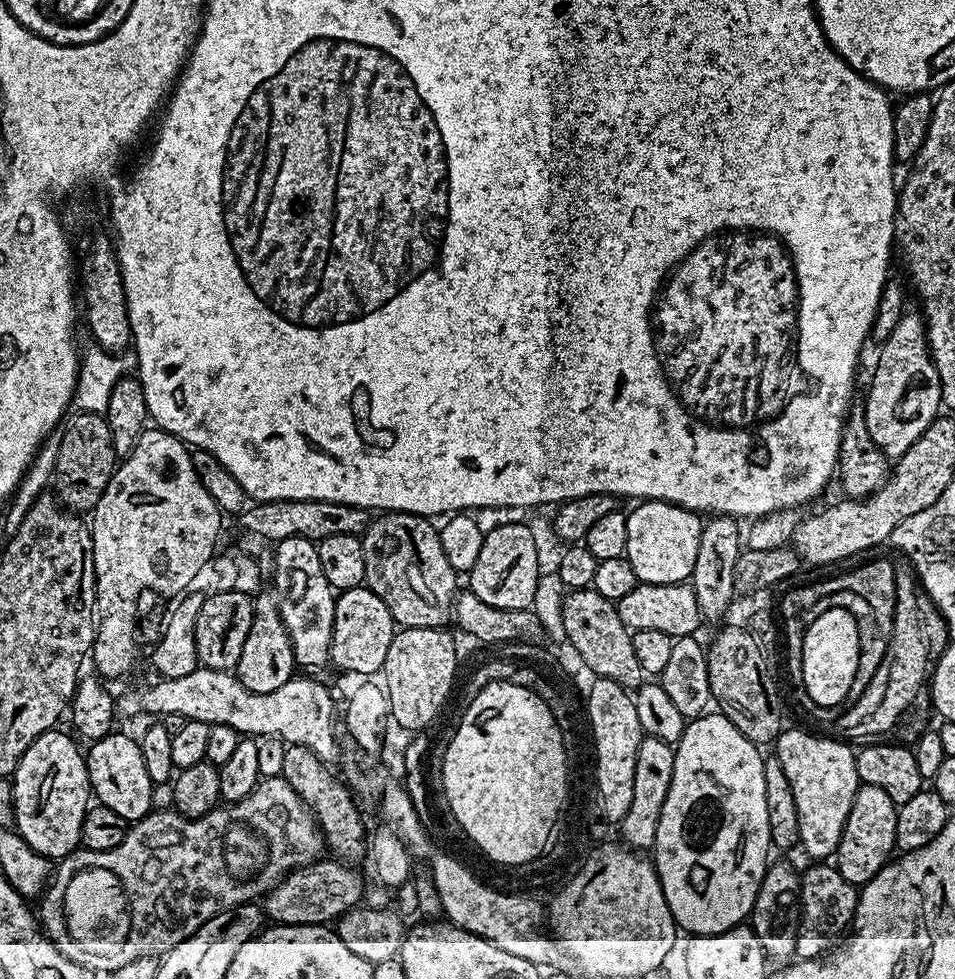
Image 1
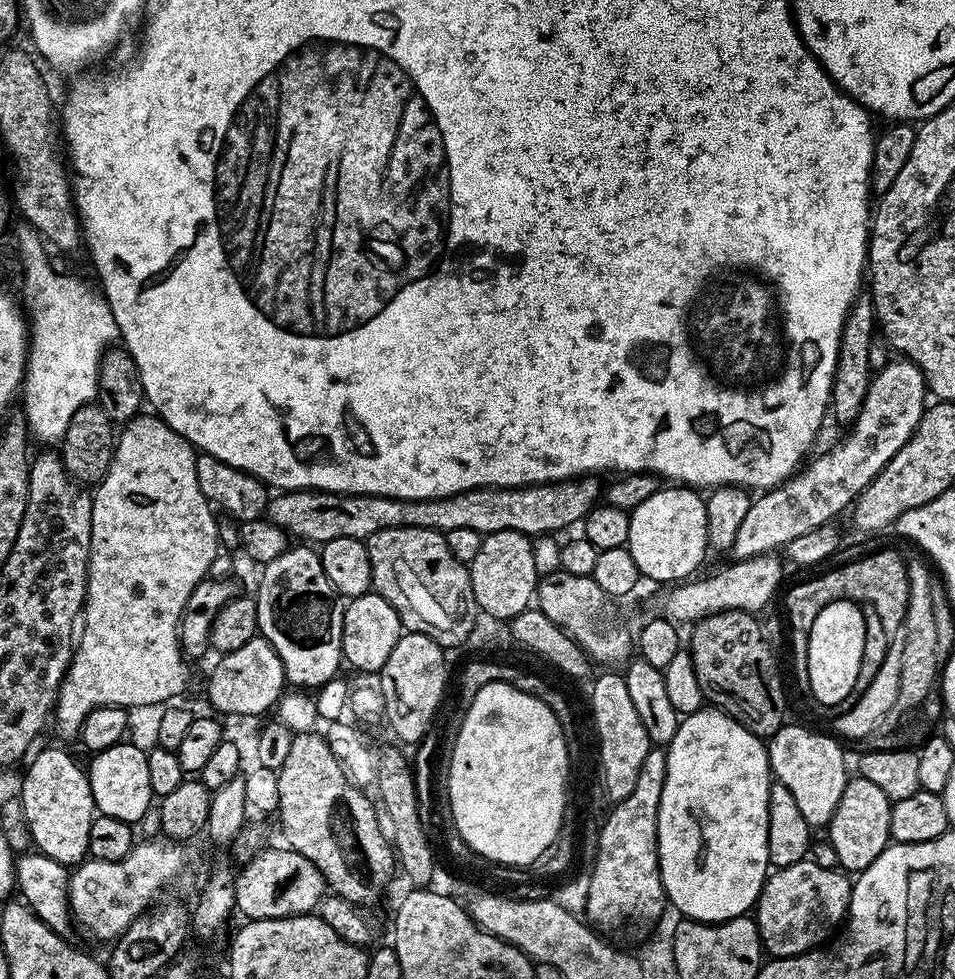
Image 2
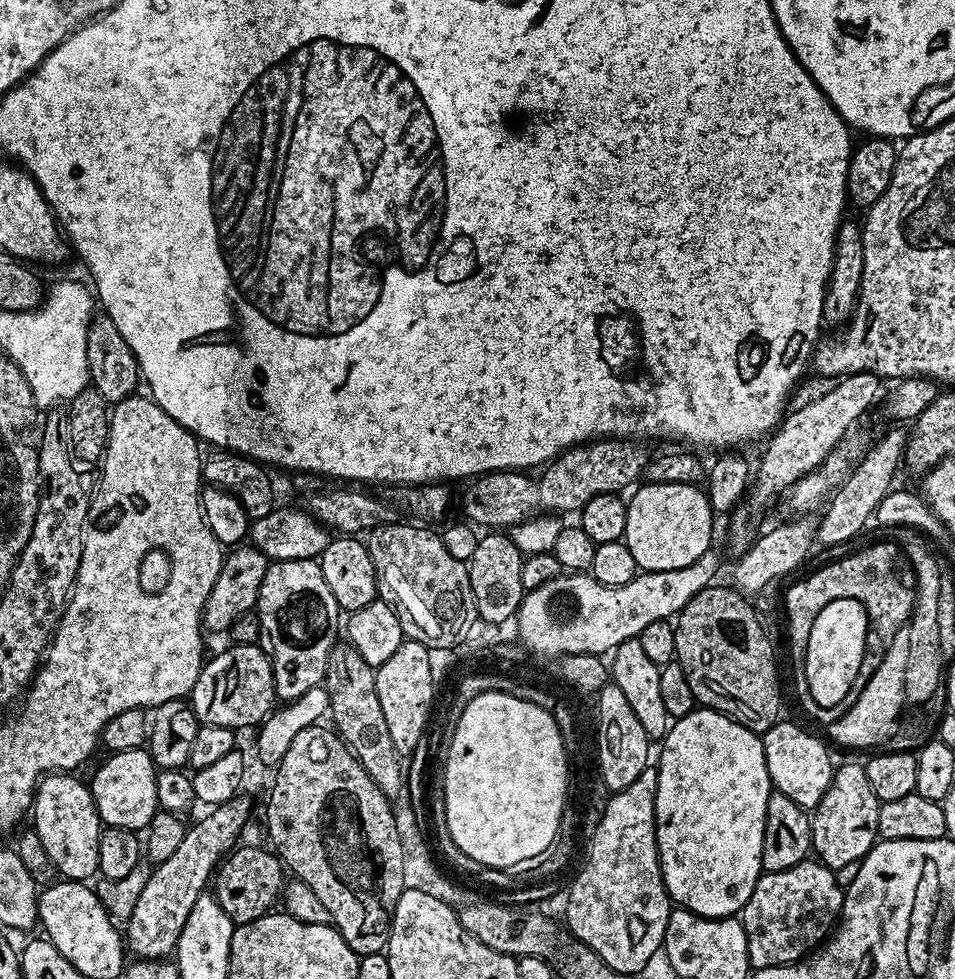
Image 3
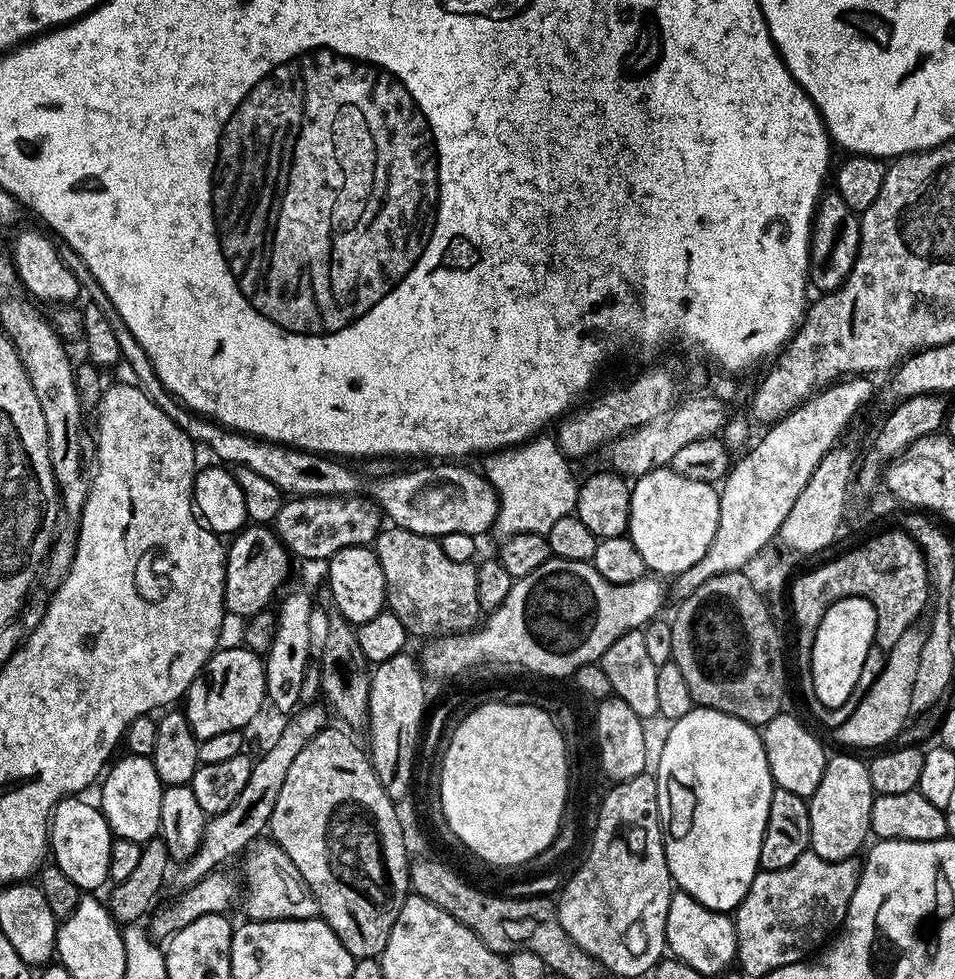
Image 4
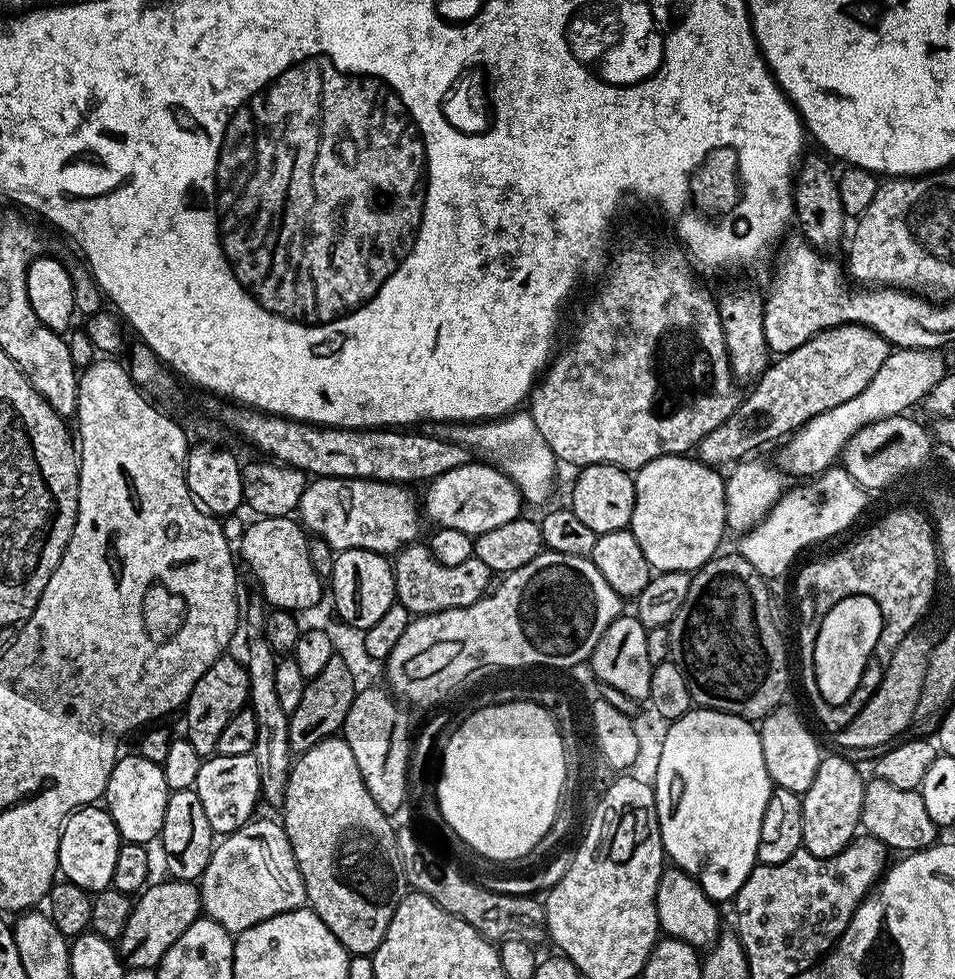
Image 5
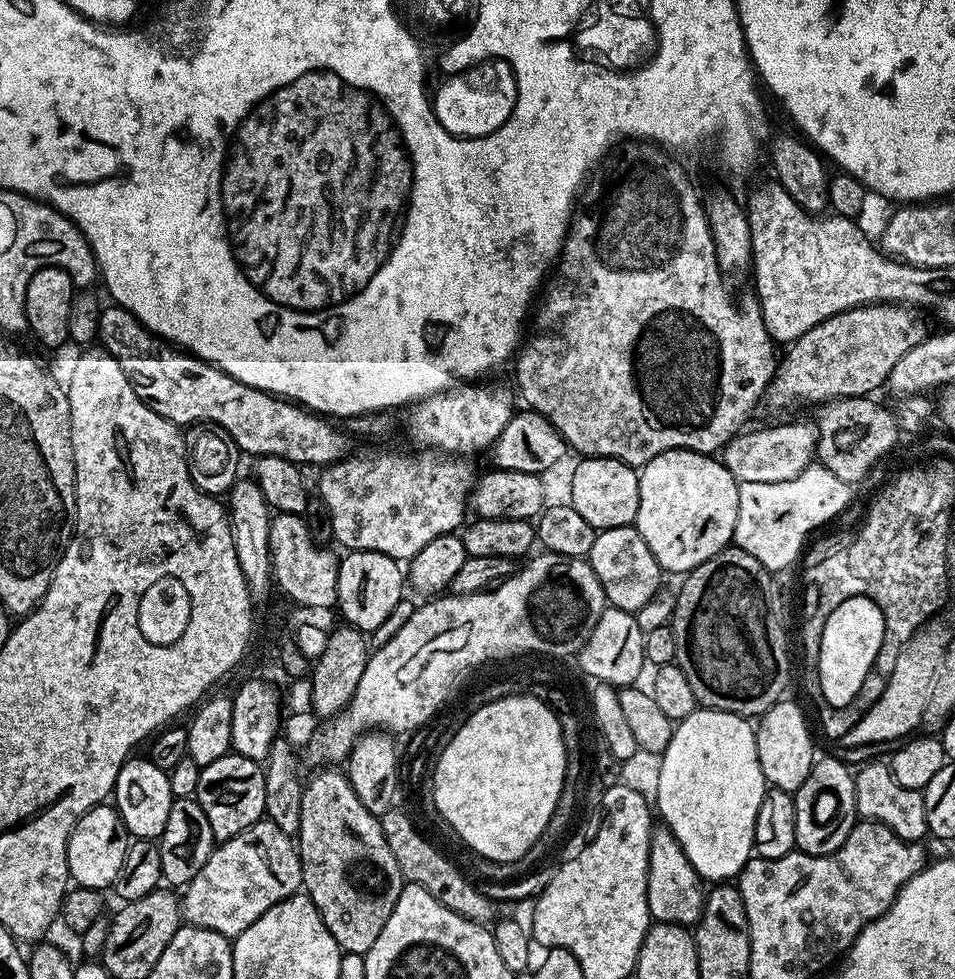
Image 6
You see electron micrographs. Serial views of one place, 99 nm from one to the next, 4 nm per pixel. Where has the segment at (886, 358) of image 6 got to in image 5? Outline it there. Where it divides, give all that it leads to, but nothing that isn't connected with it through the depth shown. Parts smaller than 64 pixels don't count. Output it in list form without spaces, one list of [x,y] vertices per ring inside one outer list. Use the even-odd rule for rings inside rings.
[[[840,324],[811,336],[798,350],[783,353],[769,363],[760,379],[751,385],[752,393],[741,399],[734,414],[722,426],[714,426],[700,440],[695,455],[703,464],[732,466],[751,457],[755,448],[771,440],[783,441],[810,418],[862,394],[870,378],[878,374],[878,366],[886,362],[889,351],[888,341],[865,324]]]

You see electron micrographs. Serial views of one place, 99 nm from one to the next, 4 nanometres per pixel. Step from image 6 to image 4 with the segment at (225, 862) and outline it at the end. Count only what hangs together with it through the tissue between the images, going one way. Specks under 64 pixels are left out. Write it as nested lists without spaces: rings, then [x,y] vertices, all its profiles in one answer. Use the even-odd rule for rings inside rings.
[[[275,842],[260,844],[253,856],[245,855],[243,883],[246,891],[242,896],[242,905],[248,911],[247,919],[253,920],[314,920],[317,919],[320,907],[314,894],[306,886],[298,866]]]

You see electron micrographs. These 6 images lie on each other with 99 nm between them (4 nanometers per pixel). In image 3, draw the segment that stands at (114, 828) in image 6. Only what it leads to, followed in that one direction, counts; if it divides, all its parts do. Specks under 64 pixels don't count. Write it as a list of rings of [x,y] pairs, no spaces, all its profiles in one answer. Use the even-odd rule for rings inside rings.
[[[49,774],[40,782],[30,809],[30,820],[38,836],[45,846],[47,854],[53,860],[57,873],[66,880],[88,882],[98,872],[98,838],[102,821],[96,812],[96,804],[92,800],[92,789],[87,783],[75,780],[72,774]]]

